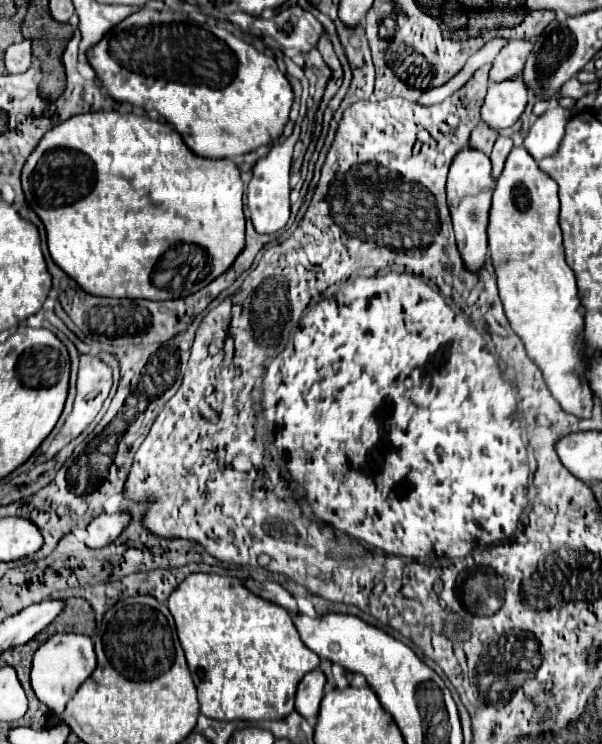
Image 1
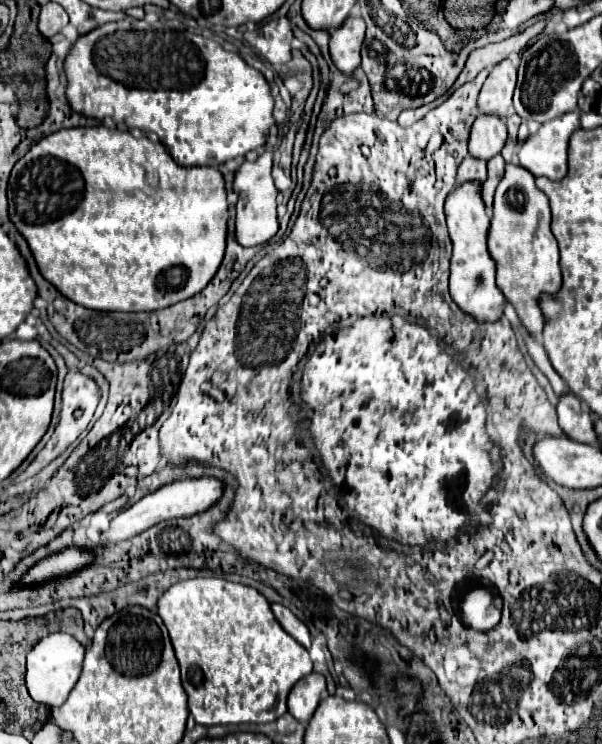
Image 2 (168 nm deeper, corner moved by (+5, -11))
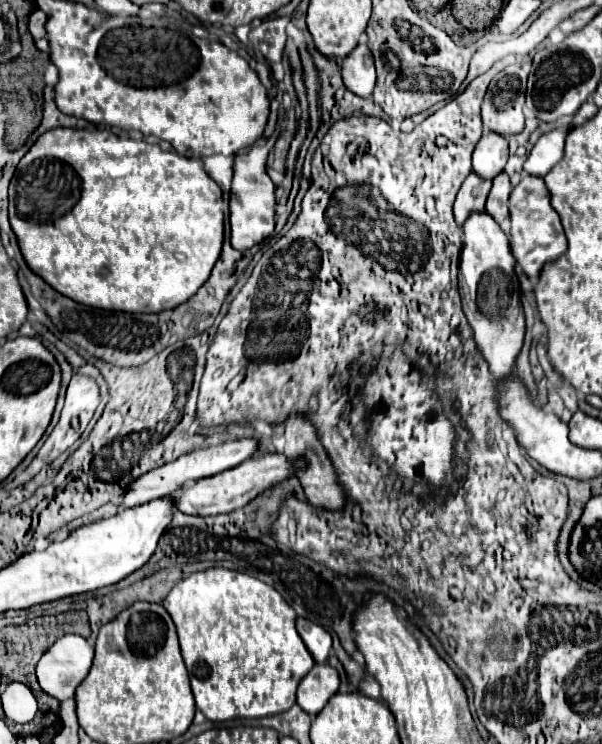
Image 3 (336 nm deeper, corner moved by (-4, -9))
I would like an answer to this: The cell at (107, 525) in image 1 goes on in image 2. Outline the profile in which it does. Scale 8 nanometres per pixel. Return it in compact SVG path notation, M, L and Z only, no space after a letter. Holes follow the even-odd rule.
M192 477L192 479L182 479L182 481L174 481L170 485L162 485L160 489L156 489L154 493L142 497L138 503L134 503L130 509L122 511L122 515L118 515L110 529L106 533L100 535L100 545L114 545L118 541L130 539L142 531L146 531L148 527L166 521L166 519L176 519L176 517L188 517L188 515L196 515L200 511L206 511L208 507L212 507L216 501L220 501L220 497L224 495L224 483L216 477Z

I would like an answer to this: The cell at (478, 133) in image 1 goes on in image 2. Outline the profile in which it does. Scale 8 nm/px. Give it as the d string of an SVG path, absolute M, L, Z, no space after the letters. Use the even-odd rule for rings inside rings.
M466 157L462 161L462 165L458 167L456 185L464 185L464 183L470 183L470 181L476 181L476 183L482 185L484 179L486 179L486 163L480 161L480 159Z

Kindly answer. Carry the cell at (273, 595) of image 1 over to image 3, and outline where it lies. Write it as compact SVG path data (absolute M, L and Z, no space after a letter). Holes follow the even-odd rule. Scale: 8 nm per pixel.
M297 617L295 623L297 623L297 631L299 631L305 647L313 655L313 659L317 663L325 663L327 661L327 655L331 651L331 635L321 625L311 623L309 619Z

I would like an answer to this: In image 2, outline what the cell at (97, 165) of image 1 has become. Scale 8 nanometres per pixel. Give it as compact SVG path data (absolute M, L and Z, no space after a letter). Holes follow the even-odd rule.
M74 127L74 129L60 129L42 137L12 169L8 179L8 213L10 221L28 241L28 247L34 255L38 271L52 283L62 295L68 295L74 303L84 307L92 307L98 311L158 311L180 303L198 291L202 291L208 281L218 271L224 249L226 249L226 229L228 229L228 203L226 203L226 187L224 177L214 167L180 167L174 163L170 153L162 143L152 143L146 137L134 139L128 131L100 127ZM172 271L172 277L180 279L178 289L166 289L162 277Z

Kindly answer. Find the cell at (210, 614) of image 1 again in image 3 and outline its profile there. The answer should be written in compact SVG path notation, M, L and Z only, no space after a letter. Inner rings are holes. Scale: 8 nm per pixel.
M215 567L179 581L163 607L177 627L197 709L209 721L259 719L295 705L297 685L315 663L293 625L295 611L273 587Z

